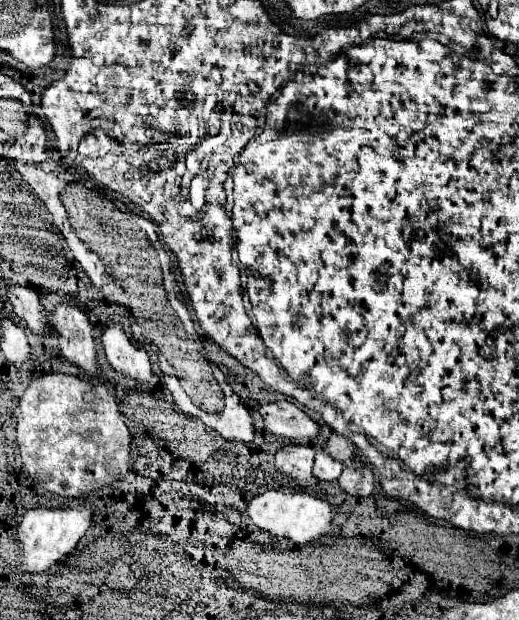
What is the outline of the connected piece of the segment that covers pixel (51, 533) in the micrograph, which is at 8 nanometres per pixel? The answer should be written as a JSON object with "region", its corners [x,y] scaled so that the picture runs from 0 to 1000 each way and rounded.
{"region":[[[160,813],[160,816],[137,816],[137,819],[64,819],[56,823],[33,858],[33,877],[40,884],[40,900],[44,910],[52,913],[52,923],[87,923],[91,913],[102,913],[114,906],[121,897],[129,897],[141,881],[160,868],[164,855],[171,855],[179,842],[179,819]]]}

